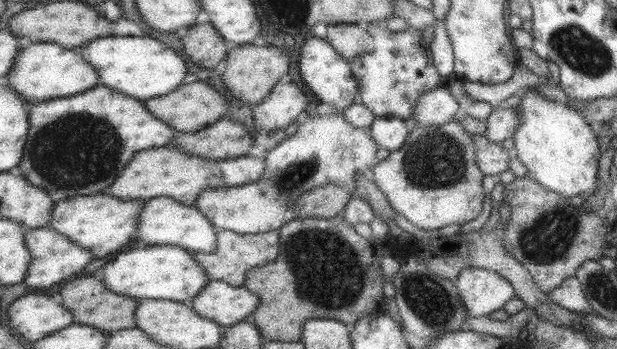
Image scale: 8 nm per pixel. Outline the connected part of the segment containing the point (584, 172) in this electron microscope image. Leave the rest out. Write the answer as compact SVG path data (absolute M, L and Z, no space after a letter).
M534 87L520 95L517 115L520 125L511 137L514 154L536 183L564 198L576 195L590 196L596 188L600 153L596 135L583 114L563 103L546 99Z

